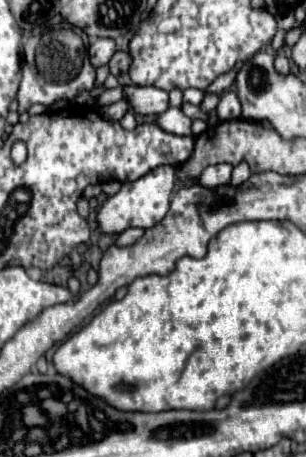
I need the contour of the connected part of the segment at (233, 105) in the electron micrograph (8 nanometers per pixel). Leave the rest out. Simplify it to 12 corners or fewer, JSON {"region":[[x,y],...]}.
{"region":[[234,91],[222,93],[216,107],[220,121],[240,117]]}

